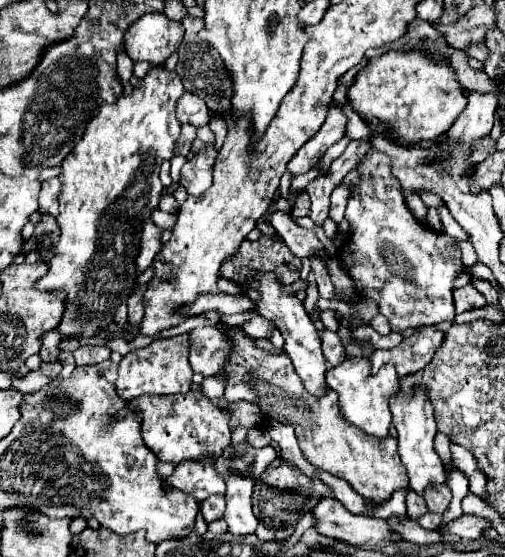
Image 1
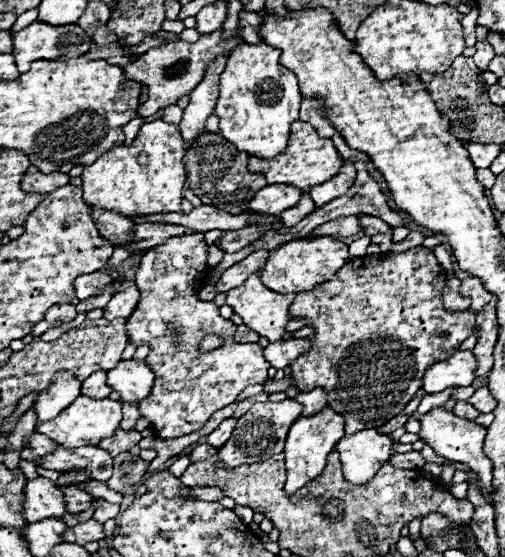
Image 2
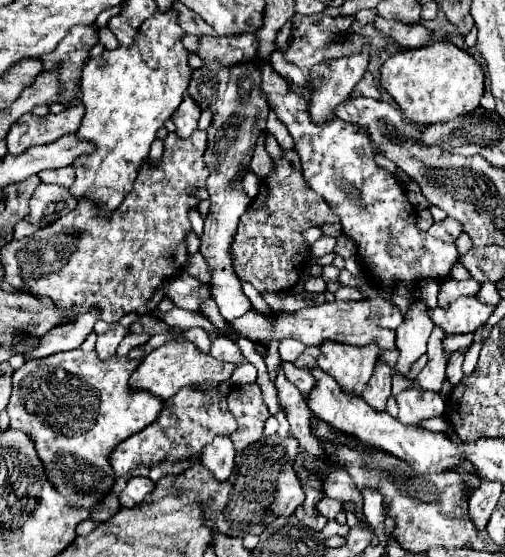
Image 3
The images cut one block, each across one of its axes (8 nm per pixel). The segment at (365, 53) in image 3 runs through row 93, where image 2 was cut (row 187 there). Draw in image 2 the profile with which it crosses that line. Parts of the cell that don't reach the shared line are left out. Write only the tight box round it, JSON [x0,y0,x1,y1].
[308,160,356,206]

